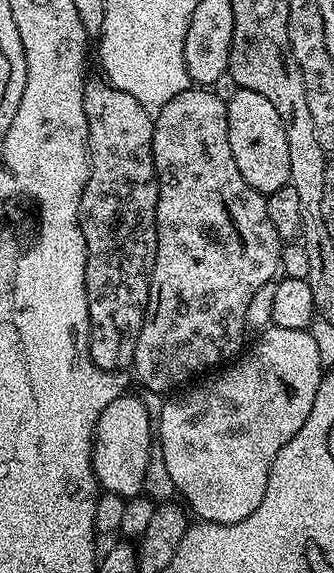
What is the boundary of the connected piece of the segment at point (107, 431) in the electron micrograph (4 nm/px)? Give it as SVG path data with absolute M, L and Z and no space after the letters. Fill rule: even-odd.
M132 393L115 397L115 401L111 401L111 405L103 409L103 413L99 413L99 421L93 431L91 465L98 488L102 492L114 491L124 500L142 494L149 457L154 451L155 423L144 398Z

